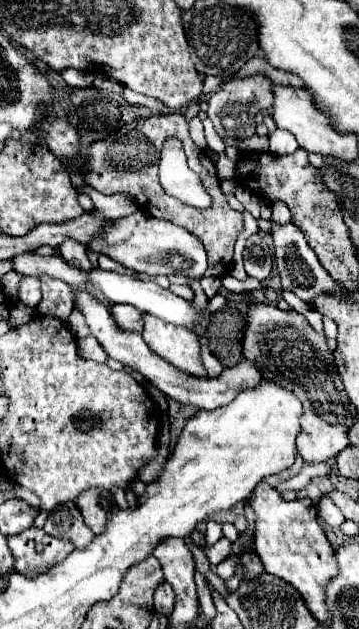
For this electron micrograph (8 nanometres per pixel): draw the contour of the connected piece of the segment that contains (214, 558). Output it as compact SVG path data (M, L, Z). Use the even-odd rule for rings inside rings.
M220 538L210 550L206 550L206 556L210 562L222 562L228 554L230 554L230 540L228 538Z

